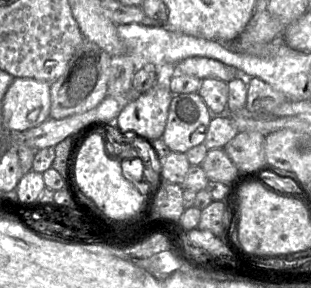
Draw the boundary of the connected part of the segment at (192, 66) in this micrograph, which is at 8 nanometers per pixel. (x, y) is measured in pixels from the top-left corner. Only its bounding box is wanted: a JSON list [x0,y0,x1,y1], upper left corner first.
[171,57,240,83]

